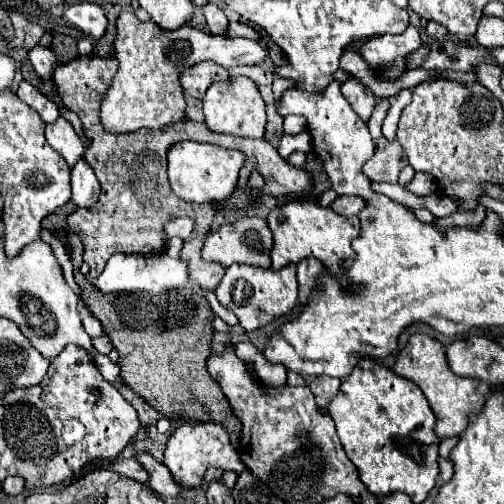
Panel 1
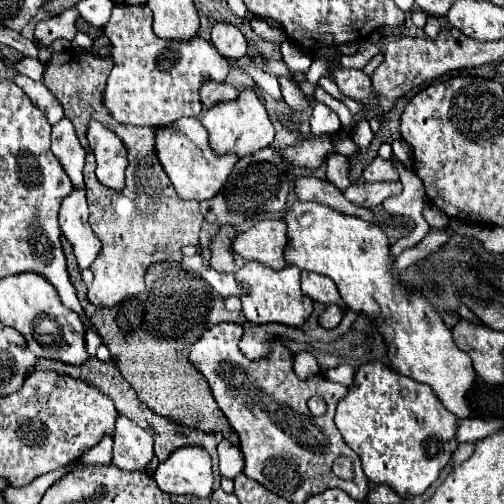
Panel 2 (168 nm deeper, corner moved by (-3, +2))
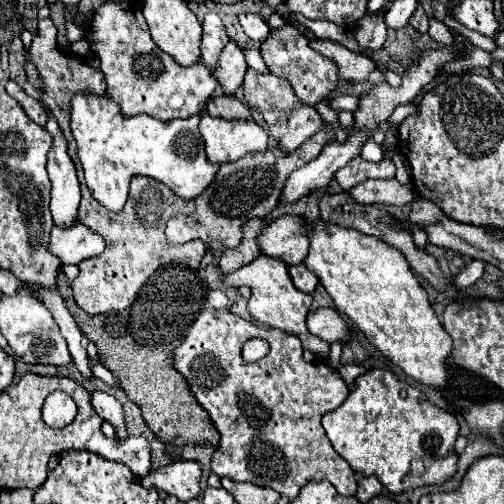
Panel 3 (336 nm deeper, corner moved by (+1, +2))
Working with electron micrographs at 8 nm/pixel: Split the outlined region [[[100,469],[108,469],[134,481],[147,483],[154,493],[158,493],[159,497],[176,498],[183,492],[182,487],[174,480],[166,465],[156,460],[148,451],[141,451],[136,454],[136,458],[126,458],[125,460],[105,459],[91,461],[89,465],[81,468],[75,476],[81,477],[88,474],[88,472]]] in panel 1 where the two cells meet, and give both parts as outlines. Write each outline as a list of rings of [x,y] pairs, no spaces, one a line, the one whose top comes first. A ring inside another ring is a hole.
[[[141,451],[136,454],[135,460],[148,473],[147,485],[150,485],[150,489],[154,493],[158,493],[159,497],[176,498],[182,494],[182,487],[174,480],[170,470],[166,468],[166,465],[156,460],[154,456],[151,456],[148,451]]]
[[[126,458],[125,460],[117,459],[105,459],[105,460],[95,460],[91,461],[89,465],[85,465],[80,471],[75,474],[76,477],[84,476],[88,472],[97,470],[110,470],[111,472],[117,472],[126,478],[131,478],[134,481],[141,483],[148,482],[148,473],[139,465],[139,462],[135,458]]]

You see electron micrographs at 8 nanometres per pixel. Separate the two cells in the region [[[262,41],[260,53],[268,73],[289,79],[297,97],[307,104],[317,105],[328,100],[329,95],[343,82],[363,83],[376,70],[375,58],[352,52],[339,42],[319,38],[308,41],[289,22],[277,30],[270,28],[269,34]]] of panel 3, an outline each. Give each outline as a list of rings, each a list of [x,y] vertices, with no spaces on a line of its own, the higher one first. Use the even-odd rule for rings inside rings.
[[[289,22],[277,30],[270,28],[269,34],[262,41],[260,53],[268,73],[289,79],[301,101],[317,105],[328,100],[329,95],[343,83],[338,64],[313,50],[307,38]]]
[[[317,38],[309,41],[309,44],[313,50],[338,64],[340,79],[343,82],[363,83],[368,79],[371,72],[376,70],[375,58],[363,53],[352,52],[339,42]]]

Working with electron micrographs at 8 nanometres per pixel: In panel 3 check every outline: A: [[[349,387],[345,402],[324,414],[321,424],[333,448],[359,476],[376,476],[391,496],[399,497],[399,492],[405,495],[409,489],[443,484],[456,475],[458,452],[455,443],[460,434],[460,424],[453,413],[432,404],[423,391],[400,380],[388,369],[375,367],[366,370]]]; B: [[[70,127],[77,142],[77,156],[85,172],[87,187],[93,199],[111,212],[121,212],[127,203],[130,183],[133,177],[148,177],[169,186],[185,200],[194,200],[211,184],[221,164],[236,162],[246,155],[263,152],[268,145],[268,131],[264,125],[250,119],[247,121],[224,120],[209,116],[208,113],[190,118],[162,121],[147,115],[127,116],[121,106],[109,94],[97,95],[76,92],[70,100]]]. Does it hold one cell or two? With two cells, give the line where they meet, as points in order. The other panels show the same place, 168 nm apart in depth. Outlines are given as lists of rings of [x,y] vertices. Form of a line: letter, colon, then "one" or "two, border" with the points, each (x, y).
A: one
B: two, border (200, 115), (198, 130), (203, 143), (205, 158), (210, 163), (219, 165)

